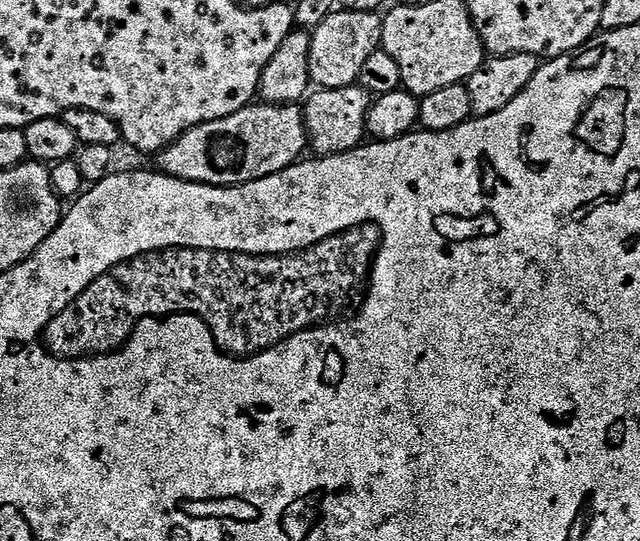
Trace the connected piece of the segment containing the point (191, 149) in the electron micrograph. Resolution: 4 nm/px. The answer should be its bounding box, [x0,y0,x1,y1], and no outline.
[158,102,308,186]

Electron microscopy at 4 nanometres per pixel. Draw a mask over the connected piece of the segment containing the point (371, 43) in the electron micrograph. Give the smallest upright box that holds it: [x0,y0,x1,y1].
[310,11,384,89]

